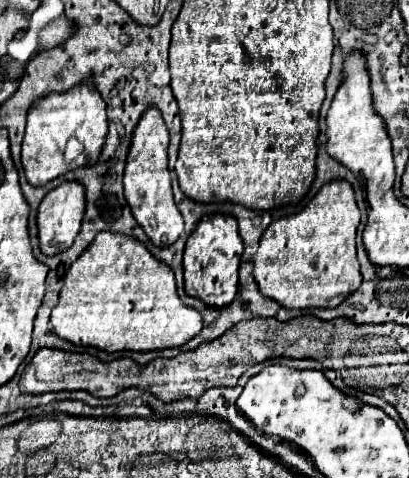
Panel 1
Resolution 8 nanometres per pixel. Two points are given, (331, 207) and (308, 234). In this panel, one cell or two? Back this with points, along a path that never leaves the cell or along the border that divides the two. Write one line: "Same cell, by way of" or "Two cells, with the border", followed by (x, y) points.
Same cell, by way of (328, 217), (314, 223)

